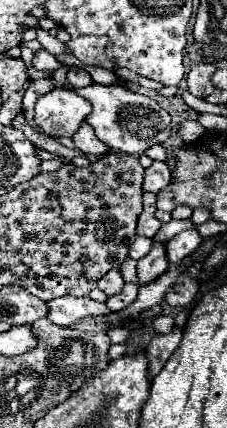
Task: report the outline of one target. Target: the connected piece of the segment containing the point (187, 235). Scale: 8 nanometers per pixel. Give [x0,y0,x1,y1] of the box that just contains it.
[165,229,201,263]

